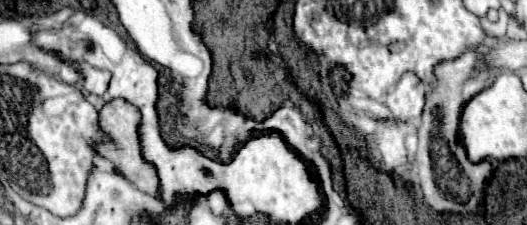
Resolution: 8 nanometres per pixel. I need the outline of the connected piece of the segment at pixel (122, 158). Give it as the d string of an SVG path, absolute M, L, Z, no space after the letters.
M115 98L107 104L103 104L103 108L99 110L99 126L103 130L103 134L107 136L105 142L99 142L95 146L95 152L109 160L117 172L121 172L133 186L137 186L141 192L147 192L151 196L157 196L157 172L155 168L145 162L141 158L141 144L139 144L139 136L137 136L137 126L139 126L141 114L135 106L131 106L129 102L125 102L123 98Z

